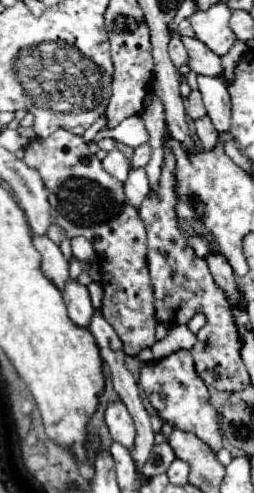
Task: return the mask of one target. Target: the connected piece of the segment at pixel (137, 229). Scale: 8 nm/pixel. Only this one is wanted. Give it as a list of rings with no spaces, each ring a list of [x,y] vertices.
[[[57,129],[47,139],[31,141],[25,147],[23,161],[41,173],[47,189],[51,191],[49,203],[51,203],[51,215],[53,215],[55,223],[61,229],[65,229],[69,233],[69,237],[81,235],[93,243],[97,255],[99,255],[101,271],[103,271],[101,283],[105,289],[105,297],[103,297],[101,311],[103,311],[105,319],[111,323],[111,327],[115,329],[115,333],[119,335],[119,339],[123,341],[125,355],[137,357],[141,349],[151,347],[155,343],[155,307],[153,307],[153,285],[151,285],[149,267],[147,267],[149,249],[147,249],[145,225],[143,225],[143,219],[139,217],[139,211],[125,199],[123,183],[117,183],[117,179],[113,179],[113,175],[109,175],[103,169],[101,161],[97,159],[95,153],[89,151],[83,137],[73,135],[65,129]]]

